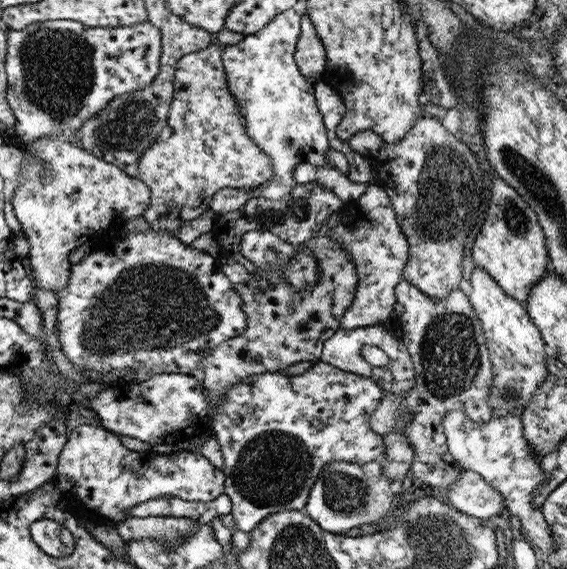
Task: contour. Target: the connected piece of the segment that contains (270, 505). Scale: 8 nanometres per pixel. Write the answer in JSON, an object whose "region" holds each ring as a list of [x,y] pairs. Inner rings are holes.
{"region":[[[319,361],[304,373],[290,376],[282,373],[263,373],[247,377],[245,380],[230,386],[226,394],[220,396],[216,404],[210,404],[210,432],[221,445],[222,455],[224,458],[224,467],[222,468],[225,475],[224,493],[231,499],[232,512],[230,513],[235,520],[234,530],[239,532],[250,533],[253,531],[267,516],[287,510],[303,510],[308,501],[313,485],[318,482],[321,471],[326,464],[332,462],[352,462],[353,464],[367,464],[368,462],[382,462],[386,458],[386,442],[381,433],[373,432],[370,427],[369,418],[379,403],[384,398],[384,391],[370,378],[344,371],[336,366]]]}

